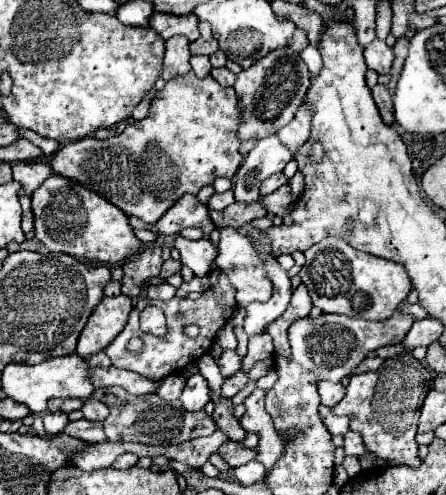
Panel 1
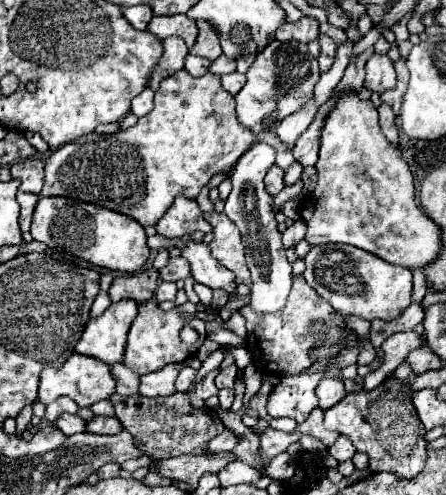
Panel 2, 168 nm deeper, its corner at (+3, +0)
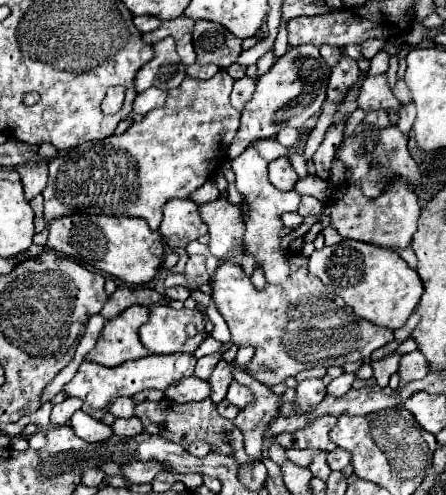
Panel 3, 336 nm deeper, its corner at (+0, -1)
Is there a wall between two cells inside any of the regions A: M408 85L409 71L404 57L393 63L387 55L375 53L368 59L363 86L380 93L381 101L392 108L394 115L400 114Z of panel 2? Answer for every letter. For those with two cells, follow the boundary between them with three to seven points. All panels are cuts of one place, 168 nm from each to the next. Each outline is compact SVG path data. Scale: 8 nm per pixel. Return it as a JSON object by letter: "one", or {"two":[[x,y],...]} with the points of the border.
{"A":{"two":[[393,63],[392,65],[396,73],[395,85],[381,95]]}}

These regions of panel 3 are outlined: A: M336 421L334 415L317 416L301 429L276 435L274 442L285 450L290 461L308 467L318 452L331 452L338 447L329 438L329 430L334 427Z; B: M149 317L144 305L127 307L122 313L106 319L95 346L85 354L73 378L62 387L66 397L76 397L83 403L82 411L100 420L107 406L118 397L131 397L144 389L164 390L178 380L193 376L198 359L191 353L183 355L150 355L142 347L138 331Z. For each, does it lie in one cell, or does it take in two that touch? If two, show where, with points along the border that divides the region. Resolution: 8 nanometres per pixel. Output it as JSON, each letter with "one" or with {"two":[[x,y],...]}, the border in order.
{"A":{"two":[[284,449],[315,448],[319,451]]},"B":{"two":[[149,355],[125,360],[115,366],[104,366],[94,361],[85,360]]}}

